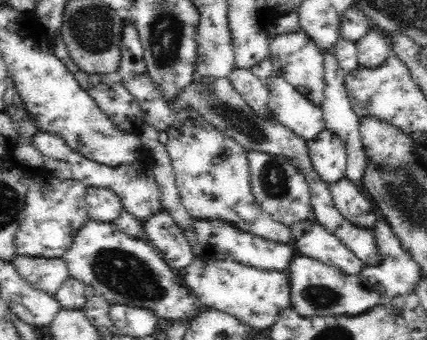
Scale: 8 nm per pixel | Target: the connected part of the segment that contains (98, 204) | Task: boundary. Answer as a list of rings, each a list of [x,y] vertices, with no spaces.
[[[86,187],[86,191],[86,209],[91,220],[113,222],[124,212],[114,191],[101,187]]]

